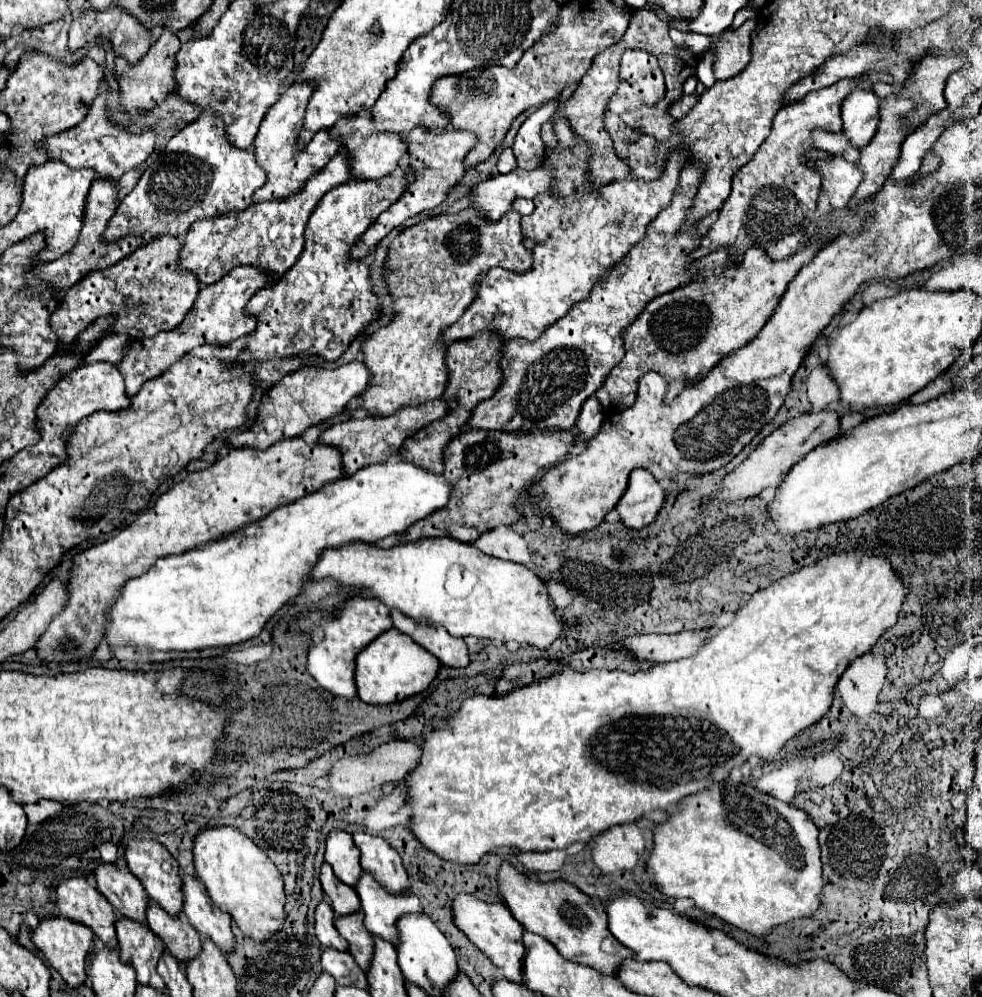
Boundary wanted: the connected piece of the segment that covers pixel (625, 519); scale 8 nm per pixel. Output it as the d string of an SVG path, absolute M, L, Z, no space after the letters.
M634 470L628 480L628 488L618 500L618 514L624 526L640 530L654 522L664 502L664 490L648 470Z

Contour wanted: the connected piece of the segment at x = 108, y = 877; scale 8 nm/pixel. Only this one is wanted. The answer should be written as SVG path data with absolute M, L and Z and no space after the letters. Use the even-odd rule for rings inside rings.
M100 864L94 876L98 890L116 908L120 918L130 918L140 924L146 922L146 908L150 898L140 880L130 870L122 870L116 864Z

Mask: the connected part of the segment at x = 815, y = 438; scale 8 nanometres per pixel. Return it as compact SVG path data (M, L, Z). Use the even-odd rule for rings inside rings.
M832 410L806 412L802 416L788 420L778 430L774 430L770 436L766 436L762 444L732 474L724 478L722 490L716 494L716 500L724 502L732 498L750 498L770 488L776 490L778 482L782 482L782 474L786 474L790 466L796 466L810 450L834 440L836 436L840 436L840 416Z

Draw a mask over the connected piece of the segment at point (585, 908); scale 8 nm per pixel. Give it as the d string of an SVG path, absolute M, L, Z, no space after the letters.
M508 862L502 864L500 876L498 876L498 886L504 904L510 908L514 918L528 930L534 932L548 942L556 946L556 950L570 962L578 962L584 966L590 966L598 970L600 974L612 974L620 970L624 958L634 956L630 950L620 950L618 954L606 954L602 952L602 940L610 936L608 930L608 916L600 900L594 900L580 892L576 886L568 882L534 882L528 880L524 874L520 874L516 868L512 868Z

